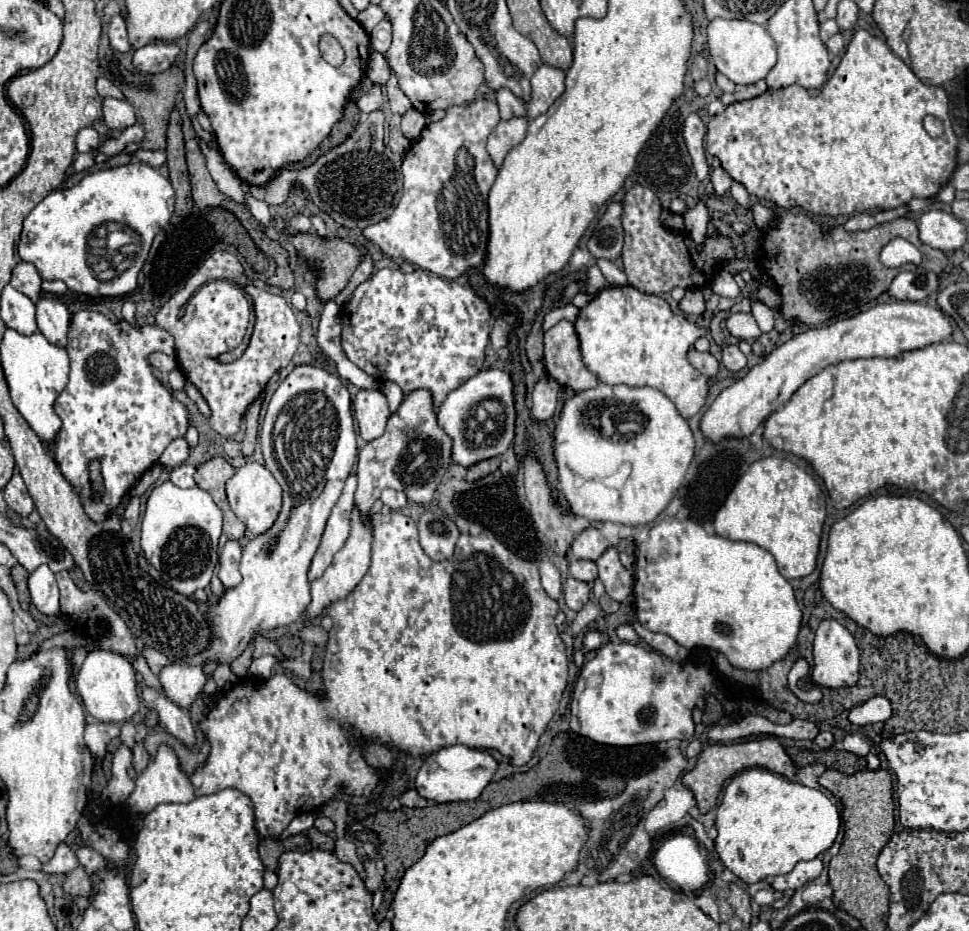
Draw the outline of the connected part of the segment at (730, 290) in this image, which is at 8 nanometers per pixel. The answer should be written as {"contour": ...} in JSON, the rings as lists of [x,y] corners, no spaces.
{"contour":[[[718,270],[718,272],[714,274],[714,278],[712,278],[712,282],[710,282],[710,288],[712,288],[714,294],[724,296],[724,298],[736,298],[736,296],[740,296],[740,288],[738,288],[738,284],[734,282],[732,274],[728,274],[728,272],[724,272],[724,270]]]}

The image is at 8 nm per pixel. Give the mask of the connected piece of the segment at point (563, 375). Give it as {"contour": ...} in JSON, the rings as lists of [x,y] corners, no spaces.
{"contour":[[[560,320],[556,326],[544,332],[544,364],[548,376],[560,386],[570,386],[576,392],[598,386],[598,378],[584,368],[576,330],[568,320]]]}

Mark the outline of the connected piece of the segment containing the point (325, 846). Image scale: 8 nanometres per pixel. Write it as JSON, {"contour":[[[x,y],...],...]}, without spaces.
{"contour":[[[312,826],[312,828],[308,830],[308,836],[310,836],[310,842],[312,842],[314,848],[322,848],[322,850],[334,852],[334,842],[332,842],[332,838],[330,838],[328,834],[324,834],[324,832],[320,832],[318,828]]]}

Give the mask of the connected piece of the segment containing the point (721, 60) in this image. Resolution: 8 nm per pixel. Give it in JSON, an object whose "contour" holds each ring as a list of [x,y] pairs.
{"contour":[[[714,18],[706,26],[706,38],[708,38],[708,48],[714,68],[734,84],[754,84],[766,78],[766,74],[776,64],[776,44],[766,32],[766,28],[760,24],[748,20]]]}

